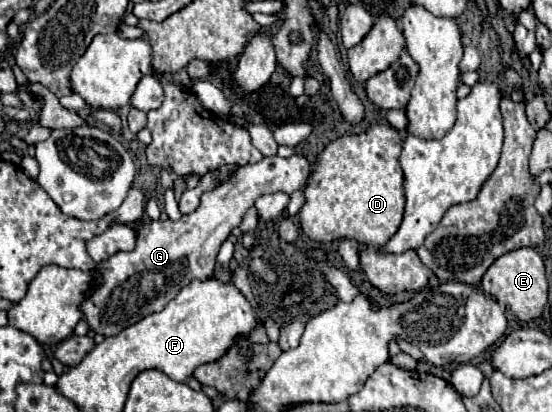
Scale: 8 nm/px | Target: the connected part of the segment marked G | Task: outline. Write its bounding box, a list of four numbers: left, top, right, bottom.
[81,155,311,335]

